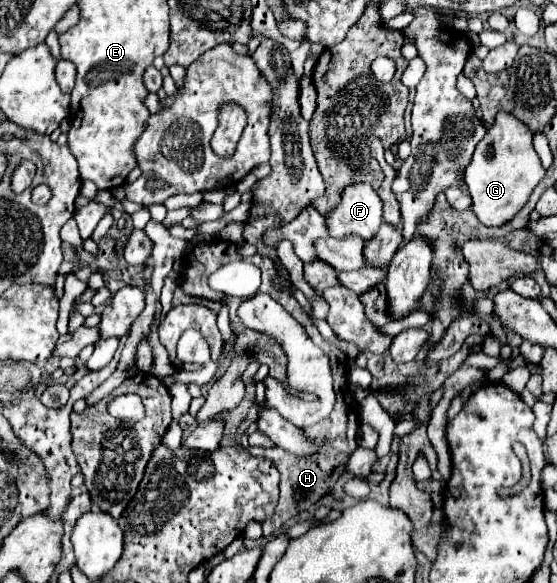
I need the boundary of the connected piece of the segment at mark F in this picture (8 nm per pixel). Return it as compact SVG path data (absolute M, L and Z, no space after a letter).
M351 184L343 190L339 204L325 216L329 234L339 238L355 232L369 240L383 222L381 208L383 204L369 184Z

